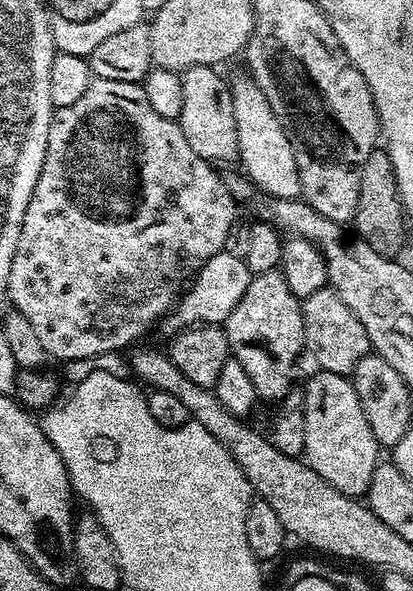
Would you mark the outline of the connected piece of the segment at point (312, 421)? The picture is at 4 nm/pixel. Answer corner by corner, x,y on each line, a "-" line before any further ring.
317,369
316,375
302,386
306,416
306,444
302,455
322,480
351,498
367,495
374,468
381,461
382,448
370,432
370,420
362,412
362,400
343,374

